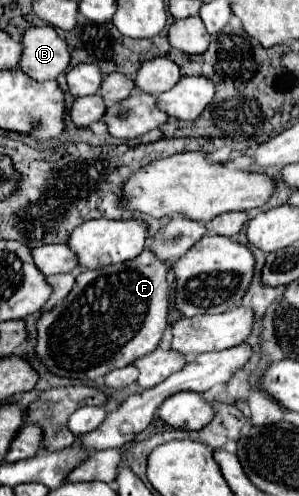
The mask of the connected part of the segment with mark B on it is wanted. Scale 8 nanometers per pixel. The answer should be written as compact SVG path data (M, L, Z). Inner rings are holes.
M50 25L28 27L22 35L20 71L36 81L56 79L68 69L70 51L68 45L56 35Z

